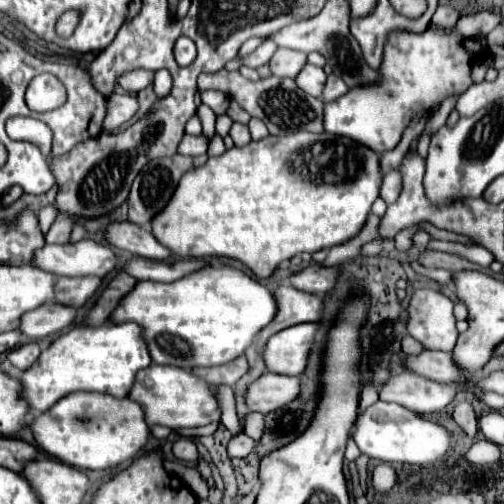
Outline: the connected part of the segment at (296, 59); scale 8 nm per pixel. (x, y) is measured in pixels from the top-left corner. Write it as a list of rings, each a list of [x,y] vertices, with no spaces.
[[[278,49],[270,59],[270,71],[278,77],[296,77],[298,71],[308,63],[308,55],[294,49]]]

